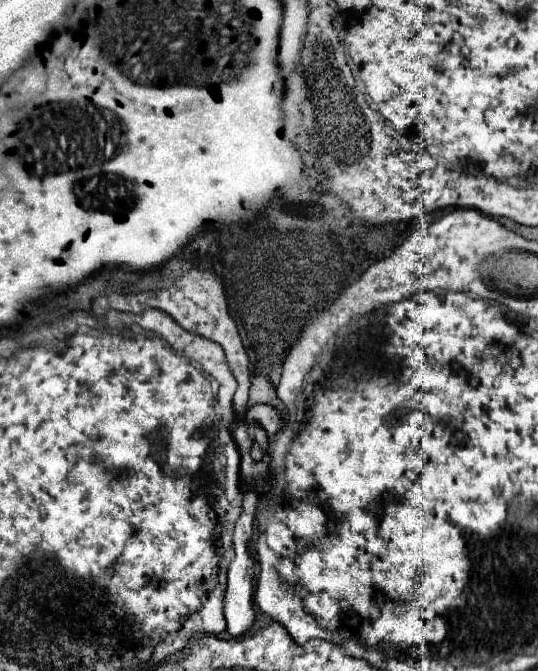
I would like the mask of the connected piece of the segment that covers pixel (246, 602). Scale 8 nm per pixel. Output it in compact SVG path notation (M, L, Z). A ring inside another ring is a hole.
M244 509L234 529L234 559L228 567L228 591L226 591L226 603L224 603L224 615L228 621L228 633L232 637L242 637L252 625L254 625L254 559L250 557L248 543L252 539L252 523L254 517L250 517Z

